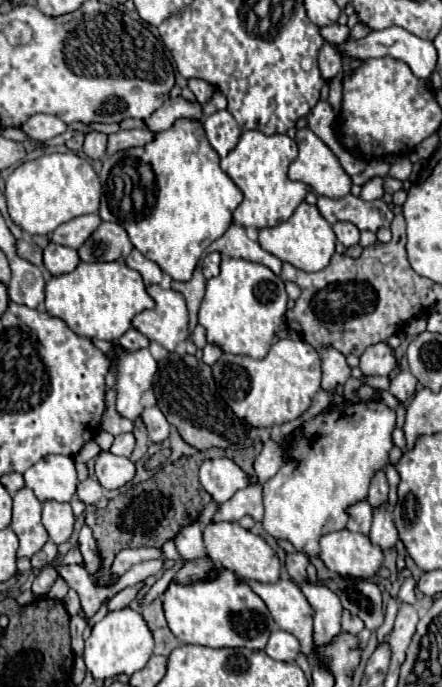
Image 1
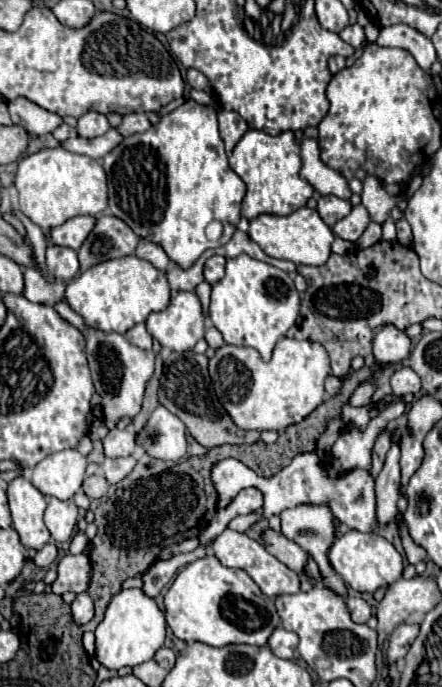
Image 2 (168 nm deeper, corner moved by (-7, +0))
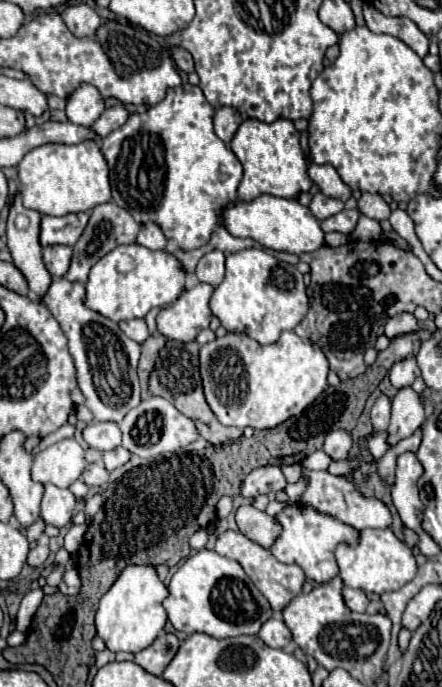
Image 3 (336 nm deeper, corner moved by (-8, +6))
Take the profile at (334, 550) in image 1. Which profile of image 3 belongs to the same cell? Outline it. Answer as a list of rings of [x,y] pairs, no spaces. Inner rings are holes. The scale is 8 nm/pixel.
[[[362,529],[356,545],[340,543],[334,555],[344,585],[362,589],[366,593],[380,595],[386,591],[394,591],[416,575],[416,561],[412,549],[406,543],[402,543],[390,529]]]

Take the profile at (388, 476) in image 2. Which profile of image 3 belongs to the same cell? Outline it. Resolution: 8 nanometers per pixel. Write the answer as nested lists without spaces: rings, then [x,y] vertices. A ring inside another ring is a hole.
[[[404,387],[398,391],[398,395],[392,401],[392,421],[388,427],[388,439],[386,443],[394,447],[402,439],[410,437],[416,429],[424,423],[424,409],[420,403],[420,395],[414,393],[410,387]]]

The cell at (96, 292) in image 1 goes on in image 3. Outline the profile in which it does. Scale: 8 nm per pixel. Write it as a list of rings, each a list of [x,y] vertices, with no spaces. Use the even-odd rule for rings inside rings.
[[[136,243],[120,245],[90,269],[84,305],[114,323],[144,319],[152,307],[164,307],[176,301],[184,289],[184,279],[186,273],[180,269],[178,259],[166,251],[150,251]]]

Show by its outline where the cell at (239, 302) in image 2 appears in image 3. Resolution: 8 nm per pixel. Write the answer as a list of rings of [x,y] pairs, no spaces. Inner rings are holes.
[[[244,249],[238,253],[228,253],[226,277],[214,289],[212,299],[210,299],[210,309],[220,319],[222,327],[226,327],[226,331],[244,333],[256,339],[260,345],[272,345],[278,341],[282,331],[294,329],[302,321],[302,317],[308,313],[308,295],[304,287],[304,277],[294,265],[278,261],[276,257],[268,255],[264,249]]]

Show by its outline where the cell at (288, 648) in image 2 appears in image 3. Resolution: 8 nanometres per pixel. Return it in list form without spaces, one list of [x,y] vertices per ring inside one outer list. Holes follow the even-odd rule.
[[[280,615],[270,617],[270,619],[262,625],[258,637],[260,637],[268,647],[274,647],[274,649],[284,649],[284,647],[292,641],[292,633],[290,633],[290,629],[284,625],[284,621],[282,621]]]

